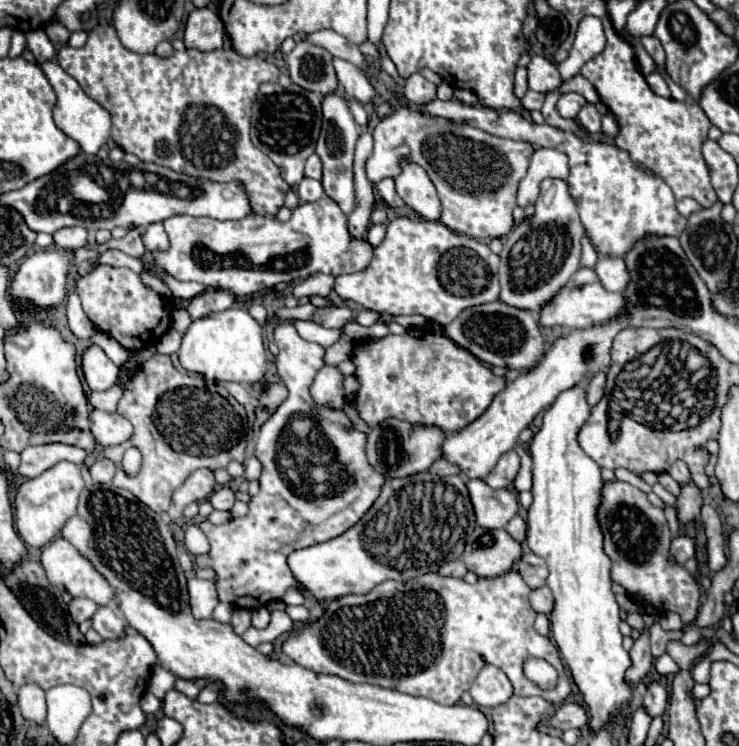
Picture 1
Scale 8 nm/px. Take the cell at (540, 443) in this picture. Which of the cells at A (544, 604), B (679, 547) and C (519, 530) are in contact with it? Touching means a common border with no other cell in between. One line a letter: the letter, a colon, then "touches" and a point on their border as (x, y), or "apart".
A: touches (553, 598)
B: apart
C: touches (526, 529)

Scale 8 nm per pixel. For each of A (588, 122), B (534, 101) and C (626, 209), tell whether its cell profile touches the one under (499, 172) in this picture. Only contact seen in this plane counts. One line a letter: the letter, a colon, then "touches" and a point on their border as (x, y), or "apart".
A: apart
B: apart
C: touches (477, 128)

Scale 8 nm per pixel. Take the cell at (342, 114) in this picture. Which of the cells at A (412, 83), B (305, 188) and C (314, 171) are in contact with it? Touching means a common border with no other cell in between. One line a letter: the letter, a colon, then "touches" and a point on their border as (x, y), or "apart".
A: apart
B: touches (323, 188)
C: touches (321, 164)

